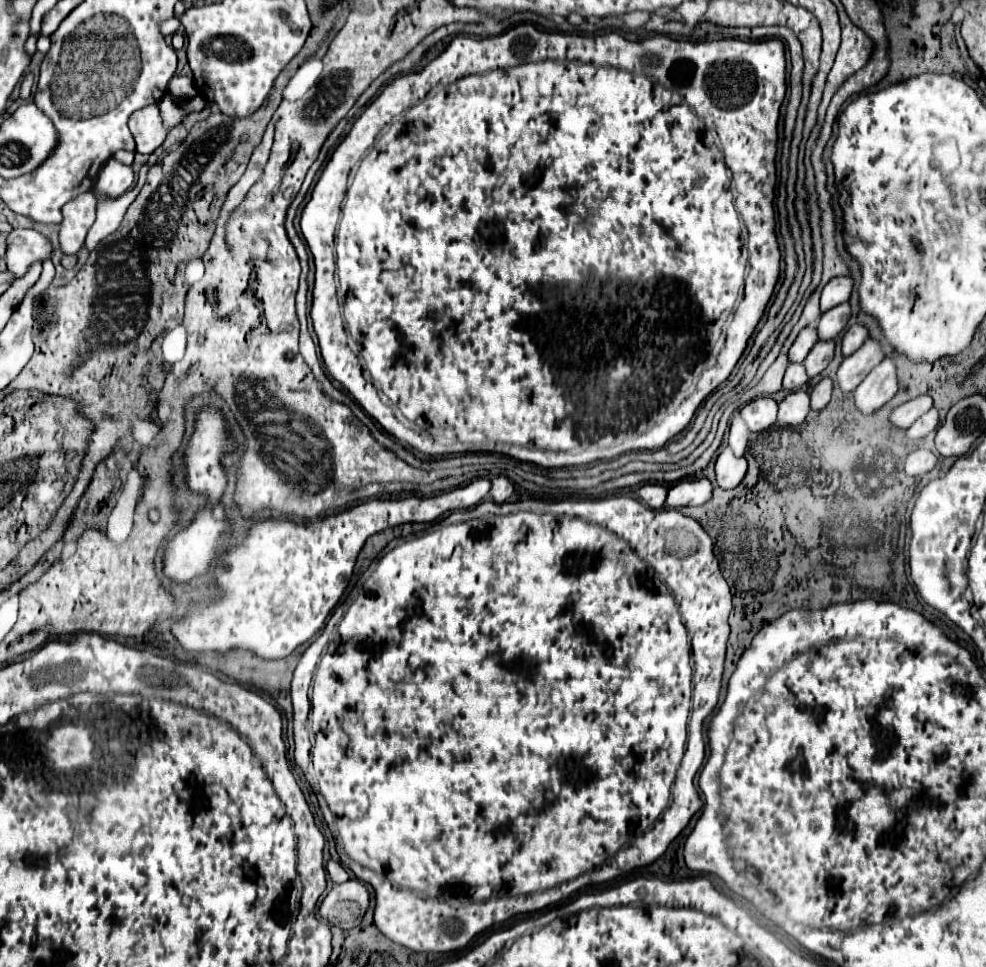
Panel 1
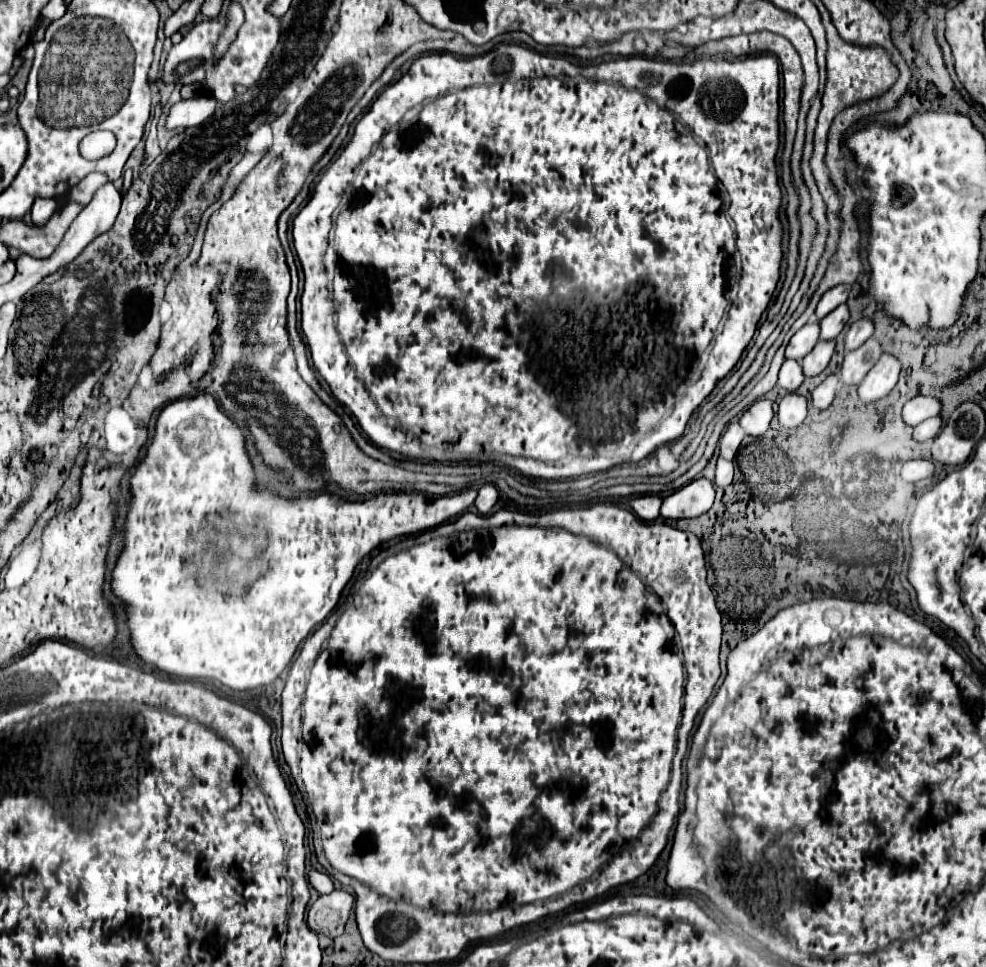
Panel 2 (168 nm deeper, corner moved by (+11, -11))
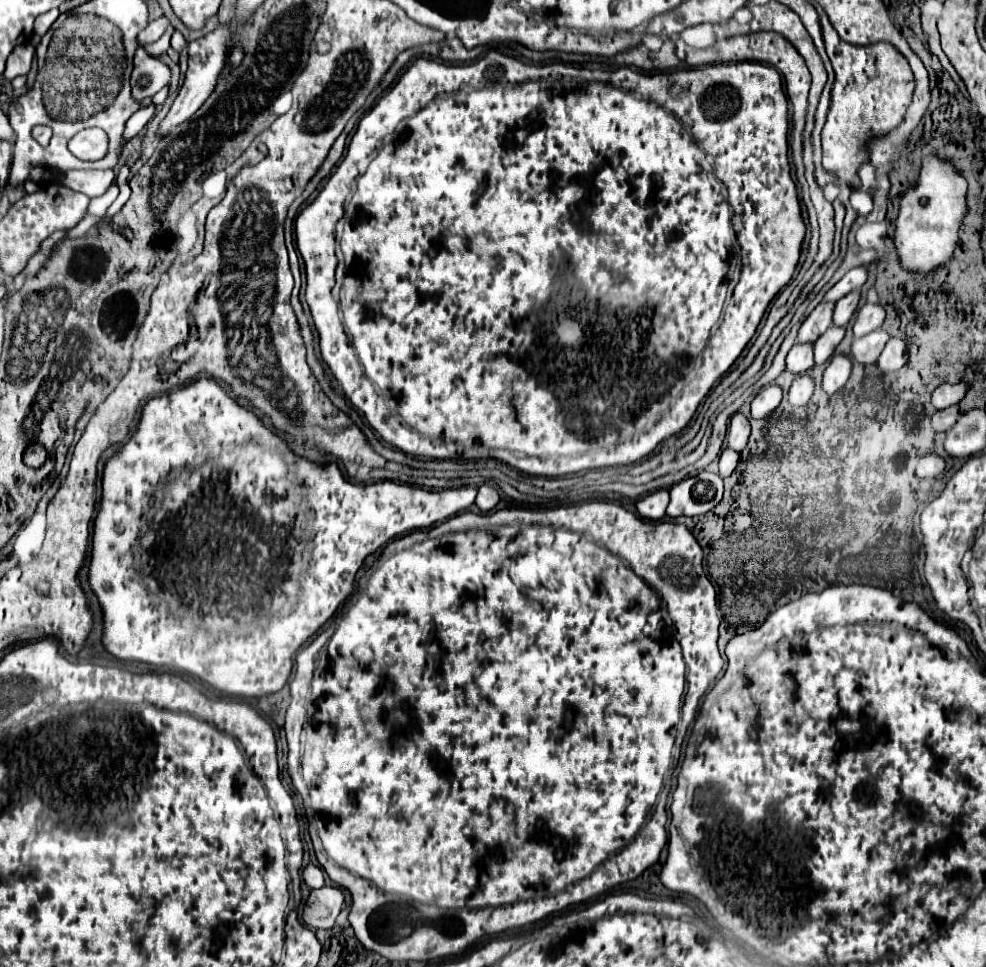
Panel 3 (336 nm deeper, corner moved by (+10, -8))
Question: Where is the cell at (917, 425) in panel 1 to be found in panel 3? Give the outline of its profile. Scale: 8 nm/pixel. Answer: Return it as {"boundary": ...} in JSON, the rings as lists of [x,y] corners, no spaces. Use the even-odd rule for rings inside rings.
{"boundary":[[[951,406],[951,408],[945,408],[945,410],[937,410],[935,416],[931,418],[931,426],[935,432],[947,432],[953,428],[953,424],[957,422],[957,418],[961,416],[959,412],[959,406]]]}

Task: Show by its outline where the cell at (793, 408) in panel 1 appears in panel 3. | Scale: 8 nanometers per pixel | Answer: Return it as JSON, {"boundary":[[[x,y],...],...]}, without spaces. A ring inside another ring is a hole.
{"boundary":[[[805,374],[797,376],[789,390],[789,402],[797,406],[805,406],[813,394],[813,388],[815,388],[815,382],[811,376],[805,376]]]}

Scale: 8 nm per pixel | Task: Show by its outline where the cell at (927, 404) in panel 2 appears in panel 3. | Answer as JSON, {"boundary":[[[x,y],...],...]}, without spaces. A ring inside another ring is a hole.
{"boundary":[[[959,382],[959,384],[941,384],[935,392],[933,392],[933,406],[939,410],[939,408],[949,408],[953,404],[959,404],[963,400],[963,396],[967,394],[969,390],[969,384],[965,382]]]}

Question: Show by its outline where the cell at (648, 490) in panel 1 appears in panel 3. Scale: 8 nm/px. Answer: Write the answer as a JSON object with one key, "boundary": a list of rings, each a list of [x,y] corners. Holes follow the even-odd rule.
{"boundary":[[[655,490],[641,500],[637,500],[637,512],[647,520],[661,520],[665,516],[665,508],[669,504],[669,490]]]}

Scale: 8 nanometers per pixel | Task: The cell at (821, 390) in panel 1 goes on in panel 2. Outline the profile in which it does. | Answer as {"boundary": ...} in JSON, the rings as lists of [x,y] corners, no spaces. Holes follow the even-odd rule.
{"boundary":[[[828,375],[828,377],[812,391],[812,405],[814,405],[816,409],[826,409],[826,407],[832,403],[836,391],[838,391],[838,377],[836,377],[836,375]]]}

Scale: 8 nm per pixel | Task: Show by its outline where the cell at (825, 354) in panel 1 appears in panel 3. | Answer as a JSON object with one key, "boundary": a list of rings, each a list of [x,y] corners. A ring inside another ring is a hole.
{"boundary":[[[829,326],[829,330],[815,342],[815,364],[827,362],[833,356],[837,344],[843,340],[843,336],[845,336],[843,326]]]}

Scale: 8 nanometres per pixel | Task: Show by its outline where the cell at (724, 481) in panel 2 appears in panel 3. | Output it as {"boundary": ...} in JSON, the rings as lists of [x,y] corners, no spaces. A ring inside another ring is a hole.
{"boundary":[[[725,448],[723,454],[721,454],[721,458],[719,458],[719,474],[723,478],[729,476],[729,474],[733,474],[737,462],[739,462],[739,454],[735,450],[731,450],[731,448]]]}

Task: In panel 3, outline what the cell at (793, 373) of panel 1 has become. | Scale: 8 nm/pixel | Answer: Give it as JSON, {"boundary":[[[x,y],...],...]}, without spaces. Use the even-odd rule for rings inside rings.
{"boundary":[[[795,344],[787,354],[787,370],[795,374],[805,374],[813,366],[813,344]]]}

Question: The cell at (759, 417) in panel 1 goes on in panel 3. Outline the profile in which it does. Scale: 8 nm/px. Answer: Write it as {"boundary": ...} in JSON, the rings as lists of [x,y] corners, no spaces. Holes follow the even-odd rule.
{"boundary":[[[767,386],[765,390],[761,390],[753,402],[751,402],[751,416],[761,420],[765,416],[769,416],[779,404],[781,404],[781,398],[783,398],[783,390],[781,386]]]}

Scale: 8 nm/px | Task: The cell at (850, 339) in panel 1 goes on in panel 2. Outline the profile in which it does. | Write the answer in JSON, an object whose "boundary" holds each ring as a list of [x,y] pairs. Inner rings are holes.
{"boundary":[[[858,319],[858,321],[854,321],[854,323],[850,325],[850,329],[848,329],[848,333],[846,333],[846,339],[844,339],[846,345],[844,345],[844,349],[846,349],[846,351],[858,349],[866,339],[872,337],[872,333],[874,333],[872,321],[868,321],[868,319]]]}

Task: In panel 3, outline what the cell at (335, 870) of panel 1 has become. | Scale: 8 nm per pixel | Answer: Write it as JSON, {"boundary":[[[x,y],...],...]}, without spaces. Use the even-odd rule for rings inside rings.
{"boundary":[[[309,864],[307,868],[303,868],[303,880],[305,880],[305,884],[309,888],[321,888],[321,886],[325,886],[325,876],[323,876],[321,868],[315,866],[315,864]]]}

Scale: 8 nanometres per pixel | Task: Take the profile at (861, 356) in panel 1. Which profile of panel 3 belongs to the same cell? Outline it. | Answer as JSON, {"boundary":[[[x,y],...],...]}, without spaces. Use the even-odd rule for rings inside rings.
{"boundary":[[[875,330],[867,336],[861,336],[861,338],[855,338],[853,340],[853,348],[851,348],[851,358],[859,364],[875,364],[883,346],[887,344],[889,340],[889,334],[885,330]]]}

